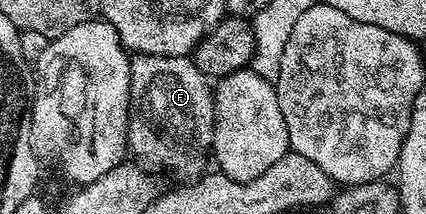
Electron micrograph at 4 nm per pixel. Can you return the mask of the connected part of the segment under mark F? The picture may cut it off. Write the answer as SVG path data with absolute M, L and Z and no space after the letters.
M134 54L130 59L130 123L126 125L126 144L129 153L134 154L133 161L137 165L145 168L150 172L159 172L163 170L166 174L171 174L177 181L182 184L190 184L202 177L207 169L206 158L211 157L212 147L214 145L214 96L212 93L211 83L205 74L200 72L200 68L196 68L193 57L179 56L176 58L163 58L160 54Z

